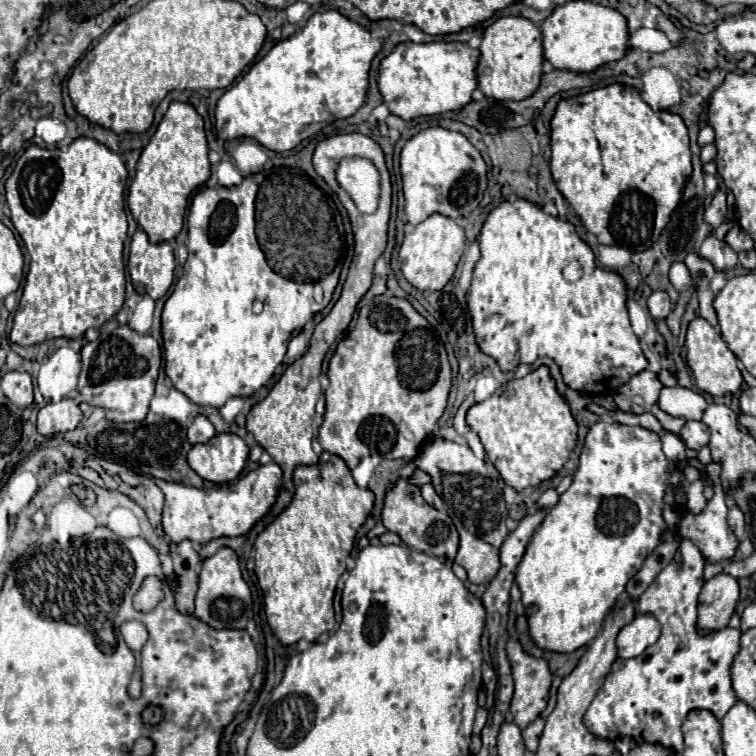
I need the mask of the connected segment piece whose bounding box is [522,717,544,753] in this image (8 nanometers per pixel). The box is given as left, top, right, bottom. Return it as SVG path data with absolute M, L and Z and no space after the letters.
M538 717L534 723L530 723L530 725L522 731L522 737L524 737L524 743L526 743L526 749L528 749L528 751L532 751L532 753L536 751L542 729L544 729L544 719Z

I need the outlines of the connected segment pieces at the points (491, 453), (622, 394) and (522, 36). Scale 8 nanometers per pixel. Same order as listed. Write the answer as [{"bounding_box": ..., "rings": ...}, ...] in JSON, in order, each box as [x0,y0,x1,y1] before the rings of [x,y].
[{"bounding_box":[470,365,578,491],"rings":[[[546,365],[522,379],[502,385],[490,399],[470,407],[470,429],[480,437],[488,459],[494,463],[504,483],[516,491],[548,481],[564,467],[578,441],[578,427],[566,399],[556,391],[556,383]]]},{"bounding_box":[614,369,660,415],"rings":[[[644,369],[636,377],[632,377],[628,383],[624,383],[618,393],[614,395],[614,403],[624,413],[642,415],[652,409],[652,405],[658,401],[660,395],[660,381],[656,379],[656,373]]]},{"bounding_box":[476,17,542,101],"rings":[[[502,17],[486,27],[480,45],[480,65],[476,69],[478,89],[498,101],[520,101],[528,99],[540,85],[542,77],[542,31],[530,19],[524,17]]]}]

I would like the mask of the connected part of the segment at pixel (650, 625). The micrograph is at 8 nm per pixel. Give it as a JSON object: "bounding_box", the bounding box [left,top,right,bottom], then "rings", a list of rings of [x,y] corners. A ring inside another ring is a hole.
{"bounding_box":[618,615,660,659],"rings":[[[636,615],[634,621],[630,625],[626,625],[618,639],[618,657],[622,659],[630,659],[630,657],[638,657],[646,647],[654,645],[660,637],[660,623],[656,621],[656,617],[652,615]]]}

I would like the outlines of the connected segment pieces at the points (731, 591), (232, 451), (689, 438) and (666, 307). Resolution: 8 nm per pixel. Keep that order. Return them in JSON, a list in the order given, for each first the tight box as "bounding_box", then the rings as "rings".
[{"bounding_box":[698,573,738,635],"rings":[[[720,573],[708,579],[698,597],[698,633],[708,635],[728,627],[738,597],[738,583],[732,575]]]},{"bounding_box":[188,433,250,483],"rings":[[[218,433],[204,445],[194,445],[188,453],[190,467],[212,483],[234,481],[248,461],[250,447],[234,433]]]},{"bounding_box":[678,421,710,451],"rings":[[[686,421],[678,435],[684,441],[684,445],[688,449],[694,449],[694,451],[698,451],[700,447],[708,445],[708,439],[710,439],[708,427],[702,421]]]},{"bounding_box":[648,291,672,321],"rings":[[[654,291],[648,297],[648,309],[650,309],[650,315],[654,317],[654,321],[666,319],[672,311],[672,301],[670,301],[668,293],[666,291]]]}]

